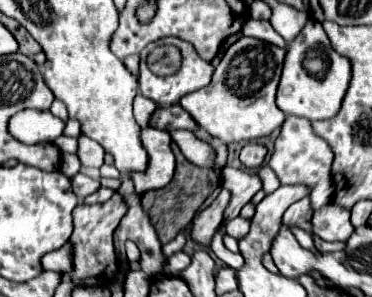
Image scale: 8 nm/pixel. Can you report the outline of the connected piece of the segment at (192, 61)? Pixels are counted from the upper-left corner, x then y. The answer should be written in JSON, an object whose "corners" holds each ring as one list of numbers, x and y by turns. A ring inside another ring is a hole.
{"corners":[[162,38,160,42,150,44,150,46,148,46,148,50,144,50,144,52,140,54,140,76,138,76,140,94,144,94,146,98,152,98,158,106,170,106,170,104,176,104,184,94,194,92,194,90,200,90,200,88,208,86,208,84,210,84,210,80,212,80,212,74,214,74,214,66,212,66,210,62,202,60,202,58,194,52,194,48,192,48,188,42,178,40,178,38],[166,44,176,46,176,48,180,50,180,54,182,54,182,66,180,66,180,70,178,70,176,74,172,74,172,76,156,76,156,74,152,74,152,72,150,72,148,64,146,64,146,56,148,56,156,46,166,46]]}

